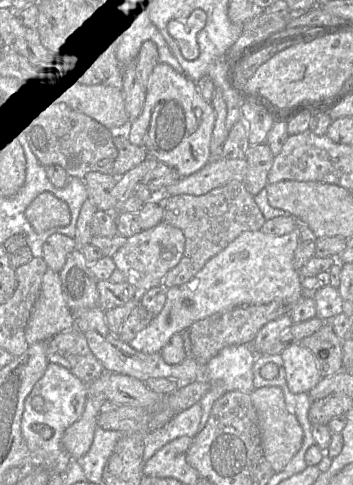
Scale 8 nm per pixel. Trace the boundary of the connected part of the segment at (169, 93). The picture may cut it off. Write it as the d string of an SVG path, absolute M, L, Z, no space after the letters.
M159 62L149 78L143 110L136 120L129 122L125 135L132 144L175 169L182 178L209 163L214 124L212 104L202 98L197 84L184 73L178 73L170 65Z

